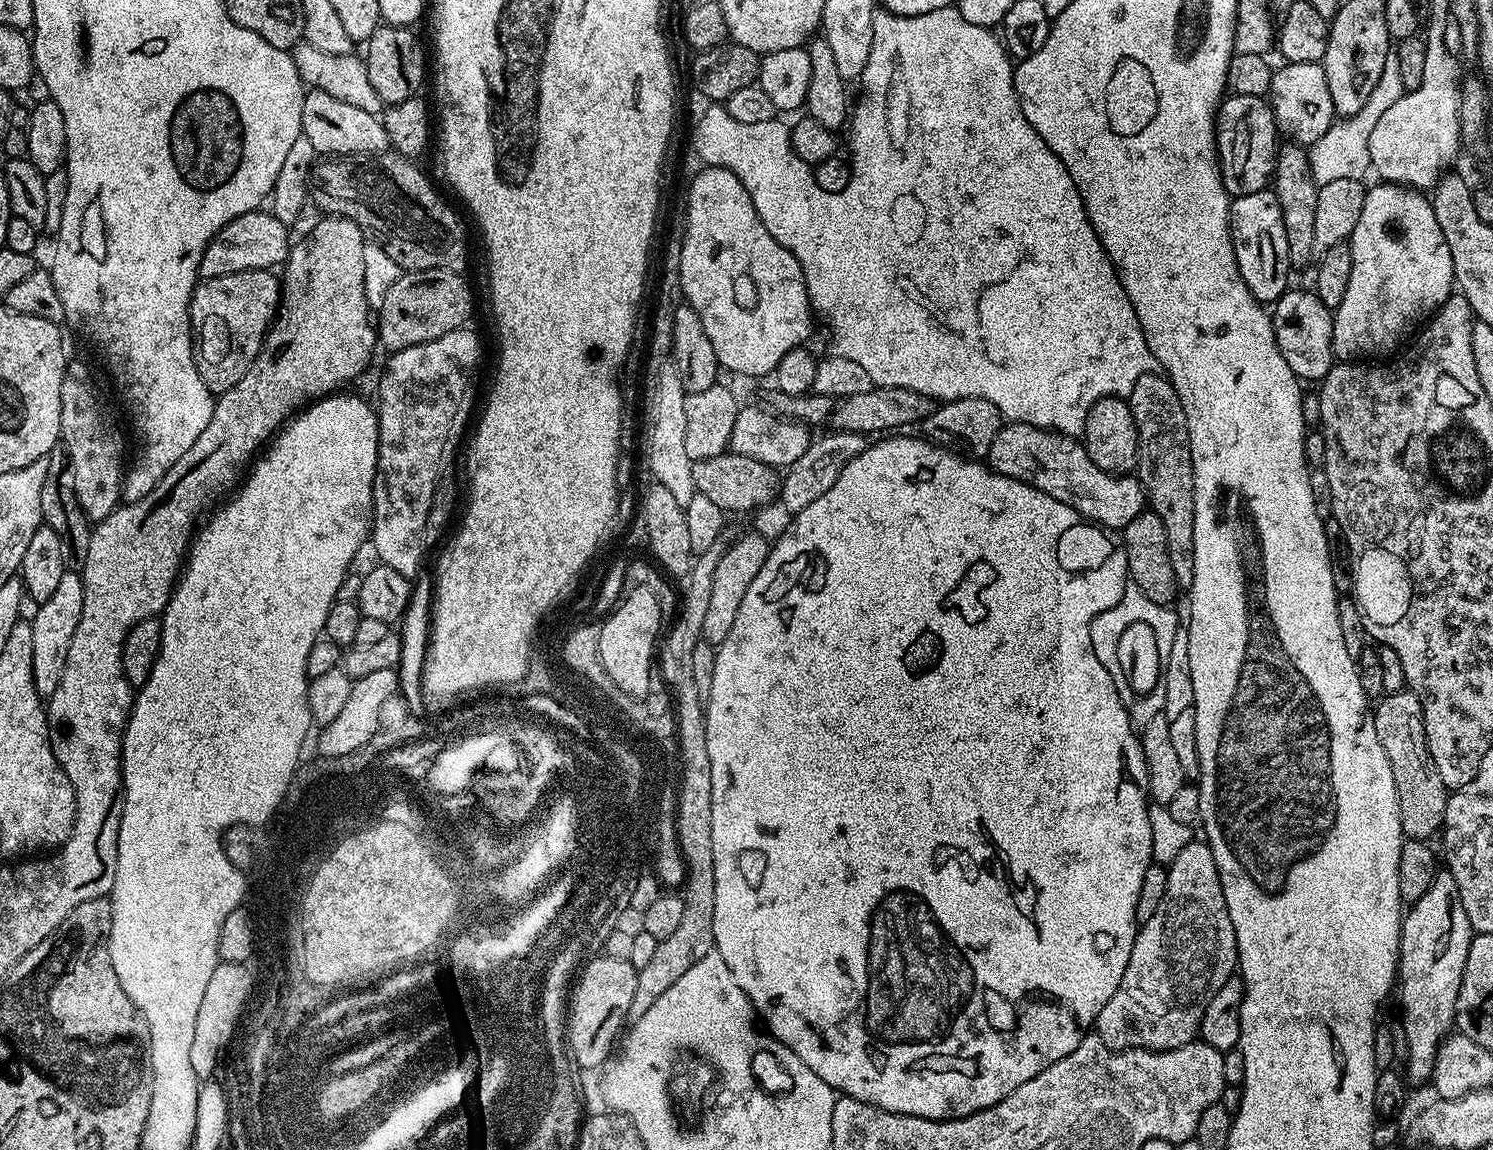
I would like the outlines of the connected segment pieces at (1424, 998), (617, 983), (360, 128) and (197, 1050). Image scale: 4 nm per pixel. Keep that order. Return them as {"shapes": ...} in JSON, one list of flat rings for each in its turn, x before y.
{"shapes":[[[1437,871,1430,890,1407,909,1400,926,1398,990,1400,986,1400,1012,1404,1015,1404,1040,1408,1043,1406,1076,1411,1083,1431,1081,1442,1035,1456,1019,1456,999,1473,935,1470,918,1462,910,1462,898,1458,898,1454,874]],[[603,954,594,956,579,969,575,977,570,992,570,1011,566,1016,568,1050,577,1069,599,1069,609,1063,614,1045,629,1019,628,1011,636,1000,638,971,630,960,610,958]],[[309,91,302,106,302,136,309,140,320,154,333,157,379,154,389,147,384,121,380,116,366,114,358,106,350,106,338,98,330,98,325,92]],[[223,962,216,965,214,974,210,974,210,983,202,994,202,1003,198,1005,198,1022,194,1022,194,1042,190,1046,190,1066,194,1066,196,1077,211,1077,221,1063,220,1051,224,1048,224,1032,235,1033,251,974,252,970,247,963]]]}

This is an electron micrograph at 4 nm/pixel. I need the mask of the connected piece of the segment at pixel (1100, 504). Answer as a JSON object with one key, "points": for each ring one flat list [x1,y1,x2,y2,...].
{"points":[[1005,423,998,438,990,442,986,463,993,472,1023,480,1025,484,1050,494,1050,498,1058,498,1058,502,1070,506,1085,520,1109,530,1123,530,1146,508,1145,490,1135,475,1114,476,1094,466,1079,439,1055,430]]}

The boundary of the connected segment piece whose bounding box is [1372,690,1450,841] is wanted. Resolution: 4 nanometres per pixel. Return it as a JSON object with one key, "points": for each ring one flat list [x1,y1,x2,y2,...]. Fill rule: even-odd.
{"points":[[1411,690,1389,692,1375,705,1372,713,1374,730,1378,730,1378,742,1382,742,1382,750,1386,750,1386,758,1390,758,1390,770,1394,774,1394,790,1398,794,1398,810,1400,825,1405,837,1427,841,1441,831,1450,790,1442,782,1438,774,1438,766,1434,766,1434,758,1430,758,1430,750,1426,742,1426,726,1424,711,1420,700]]}

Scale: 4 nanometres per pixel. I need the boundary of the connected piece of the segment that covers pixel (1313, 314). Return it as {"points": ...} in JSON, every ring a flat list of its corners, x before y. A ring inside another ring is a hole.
{"points":[[1289,290,1275,301,1270,315,1274,326,1274,338,1278,342,1278,350,1282,350,1282,358,1286,358,1286,366,1290,366,1290,370,1294,370,1294,374,1301,381,1323,381,1325,374,1334,366,1332,355,1334,316,1330,309,1316,297,1315,291]]}

